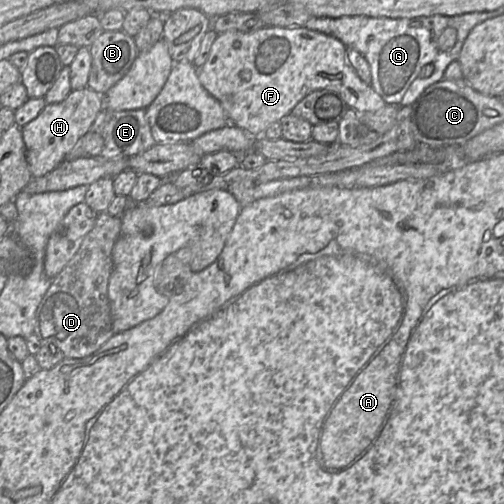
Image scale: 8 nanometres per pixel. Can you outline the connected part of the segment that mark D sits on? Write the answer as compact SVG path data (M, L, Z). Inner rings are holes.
M107 212L98 213L95 226L85 236L75 256L52 280L35 313L34 335L43 345L55 345L65 358L84 358L98 350L115 333L112 329L108 283L113 271L112 250L120 236L121 220Z

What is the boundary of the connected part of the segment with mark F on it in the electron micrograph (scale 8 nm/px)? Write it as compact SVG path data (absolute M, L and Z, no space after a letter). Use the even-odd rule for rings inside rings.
M264 27L253 32L230 30L217 36L207 61L197 68L197 75L205 90L220 102L230 124L262 137L269 126L289 115L304 97L317 90L338 92L349 108L359 112L377 111L386 105L371 85L359 78L346 58L346 51L337 38L306 27Z

